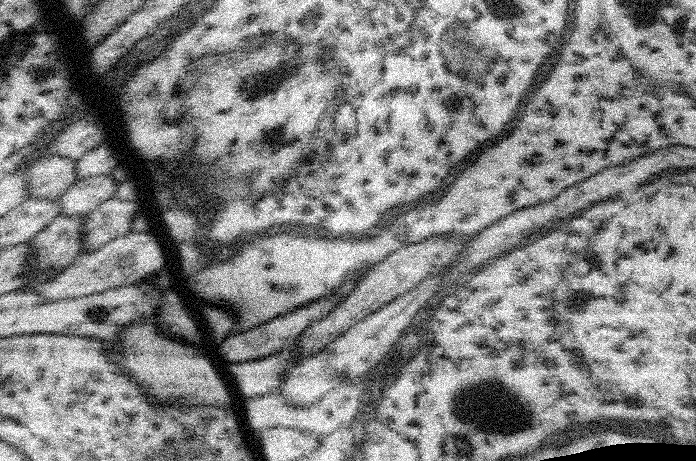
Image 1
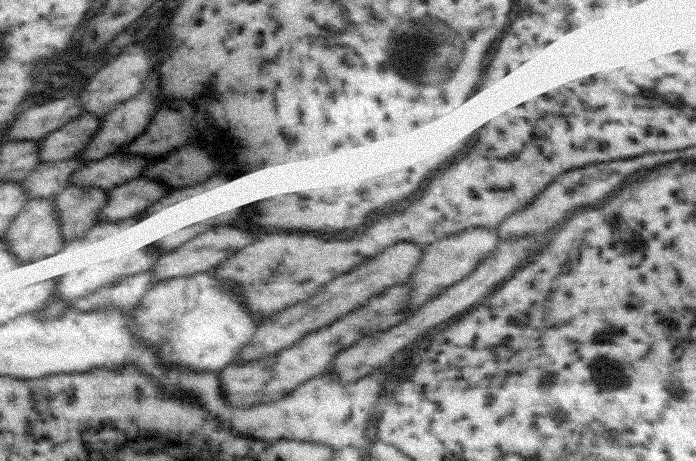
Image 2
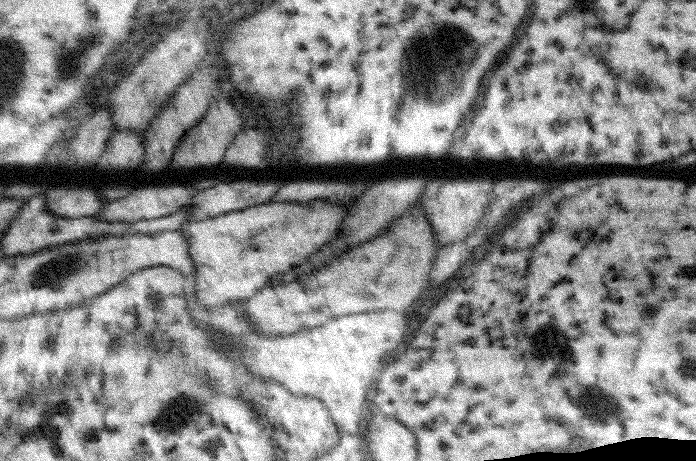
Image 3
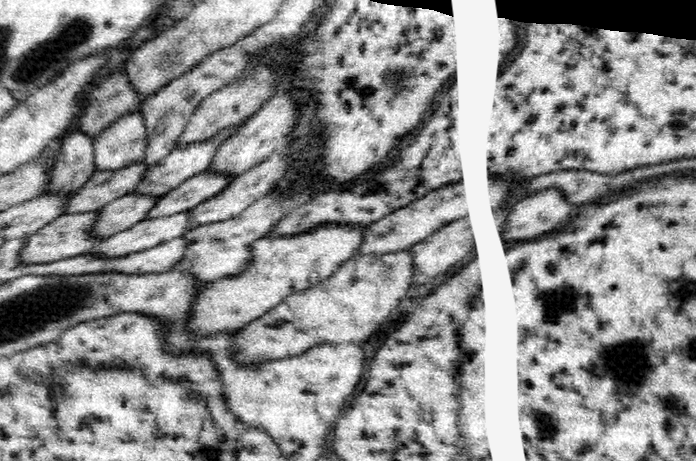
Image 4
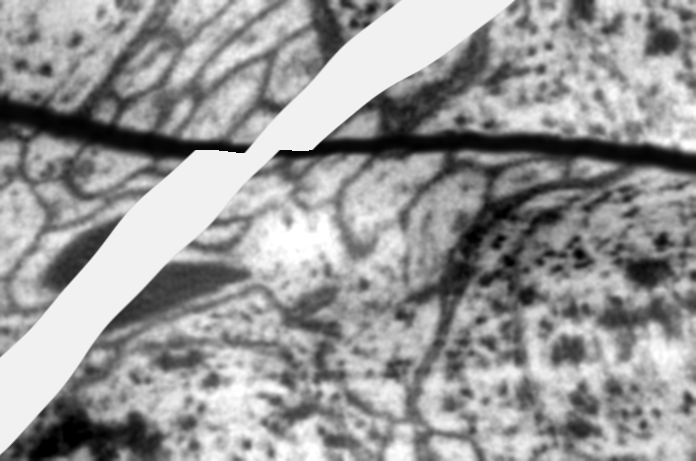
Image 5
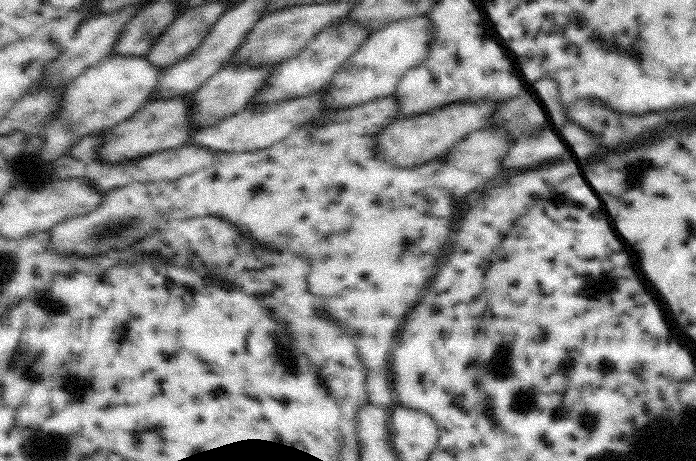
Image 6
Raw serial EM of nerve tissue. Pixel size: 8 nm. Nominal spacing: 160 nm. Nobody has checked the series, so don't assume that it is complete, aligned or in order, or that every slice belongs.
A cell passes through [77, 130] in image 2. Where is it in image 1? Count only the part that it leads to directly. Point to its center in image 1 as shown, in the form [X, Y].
[104, 160]

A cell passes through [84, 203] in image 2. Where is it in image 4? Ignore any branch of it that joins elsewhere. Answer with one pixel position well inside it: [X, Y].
[119, 216]

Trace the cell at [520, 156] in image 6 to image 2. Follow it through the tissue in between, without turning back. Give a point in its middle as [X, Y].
[450, 259]

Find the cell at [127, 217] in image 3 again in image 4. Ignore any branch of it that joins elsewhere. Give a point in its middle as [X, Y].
[146, 234]

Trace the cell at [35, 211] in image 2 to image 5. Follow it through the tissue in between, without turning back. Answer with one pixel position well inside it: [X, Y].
[106, 162]

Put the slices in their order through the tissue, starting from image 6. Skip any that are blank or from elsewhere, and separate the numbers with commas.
6, 5, 4, 3, 2, 1

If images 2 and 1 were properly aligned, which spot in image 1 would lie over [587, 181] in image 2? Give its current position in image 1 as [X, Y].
[609, 170]

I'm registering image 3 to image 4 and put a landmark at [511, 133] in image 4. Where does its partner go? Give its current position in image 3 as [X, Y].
[517, 124]

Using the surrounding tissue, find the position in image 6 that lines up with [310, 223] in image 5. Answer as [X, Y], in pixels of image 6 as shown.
[285, 174]

